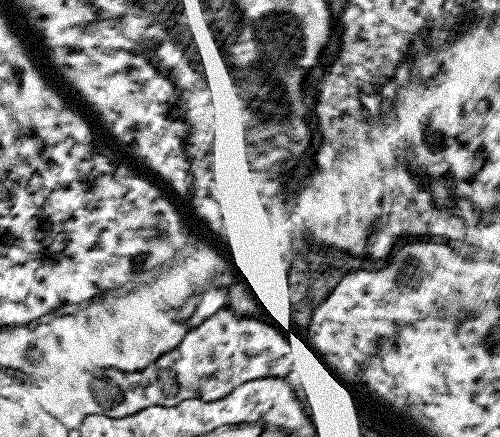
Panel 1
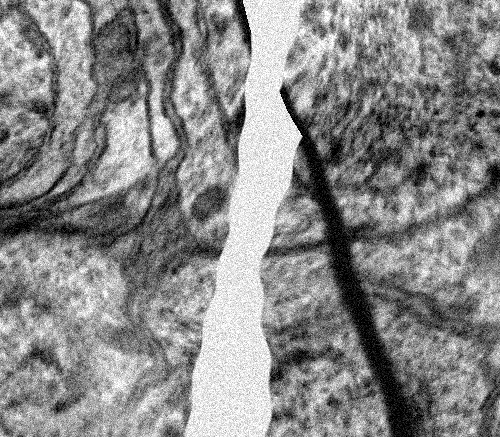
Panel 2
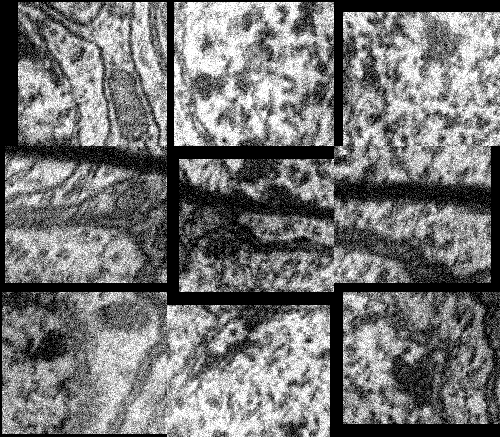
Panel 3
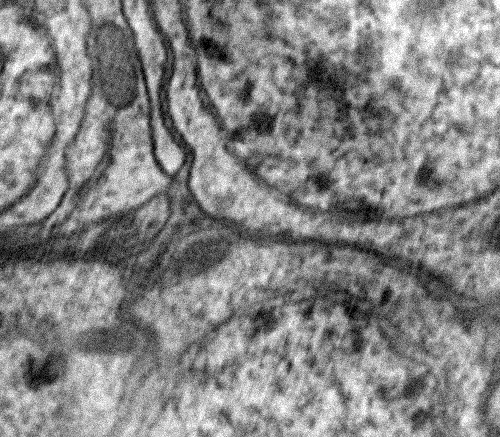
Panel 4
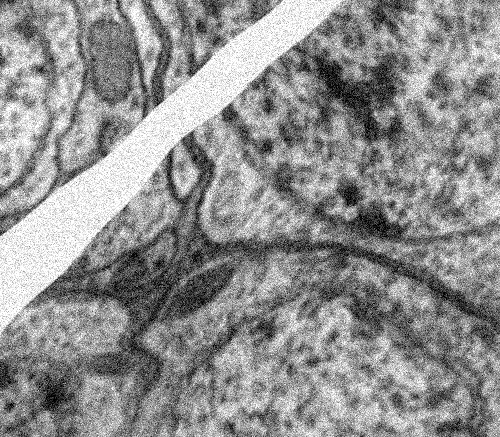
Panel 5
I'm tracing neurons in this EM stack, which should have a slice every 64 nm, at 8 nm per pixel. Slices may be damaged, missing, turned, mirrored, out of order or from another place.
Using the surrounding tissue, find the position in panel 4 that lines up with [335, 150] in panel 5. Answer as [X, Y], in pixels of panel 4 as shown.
[302, 134]

